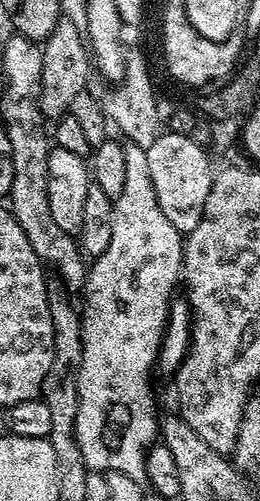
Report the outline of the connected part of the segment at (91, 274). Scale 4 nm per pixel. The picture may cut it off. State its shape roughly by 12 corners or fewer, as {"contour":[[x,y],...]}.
{"contour":[[146,149],[89,265],[74,437],[146,484],[150,367],[182,275]]}

